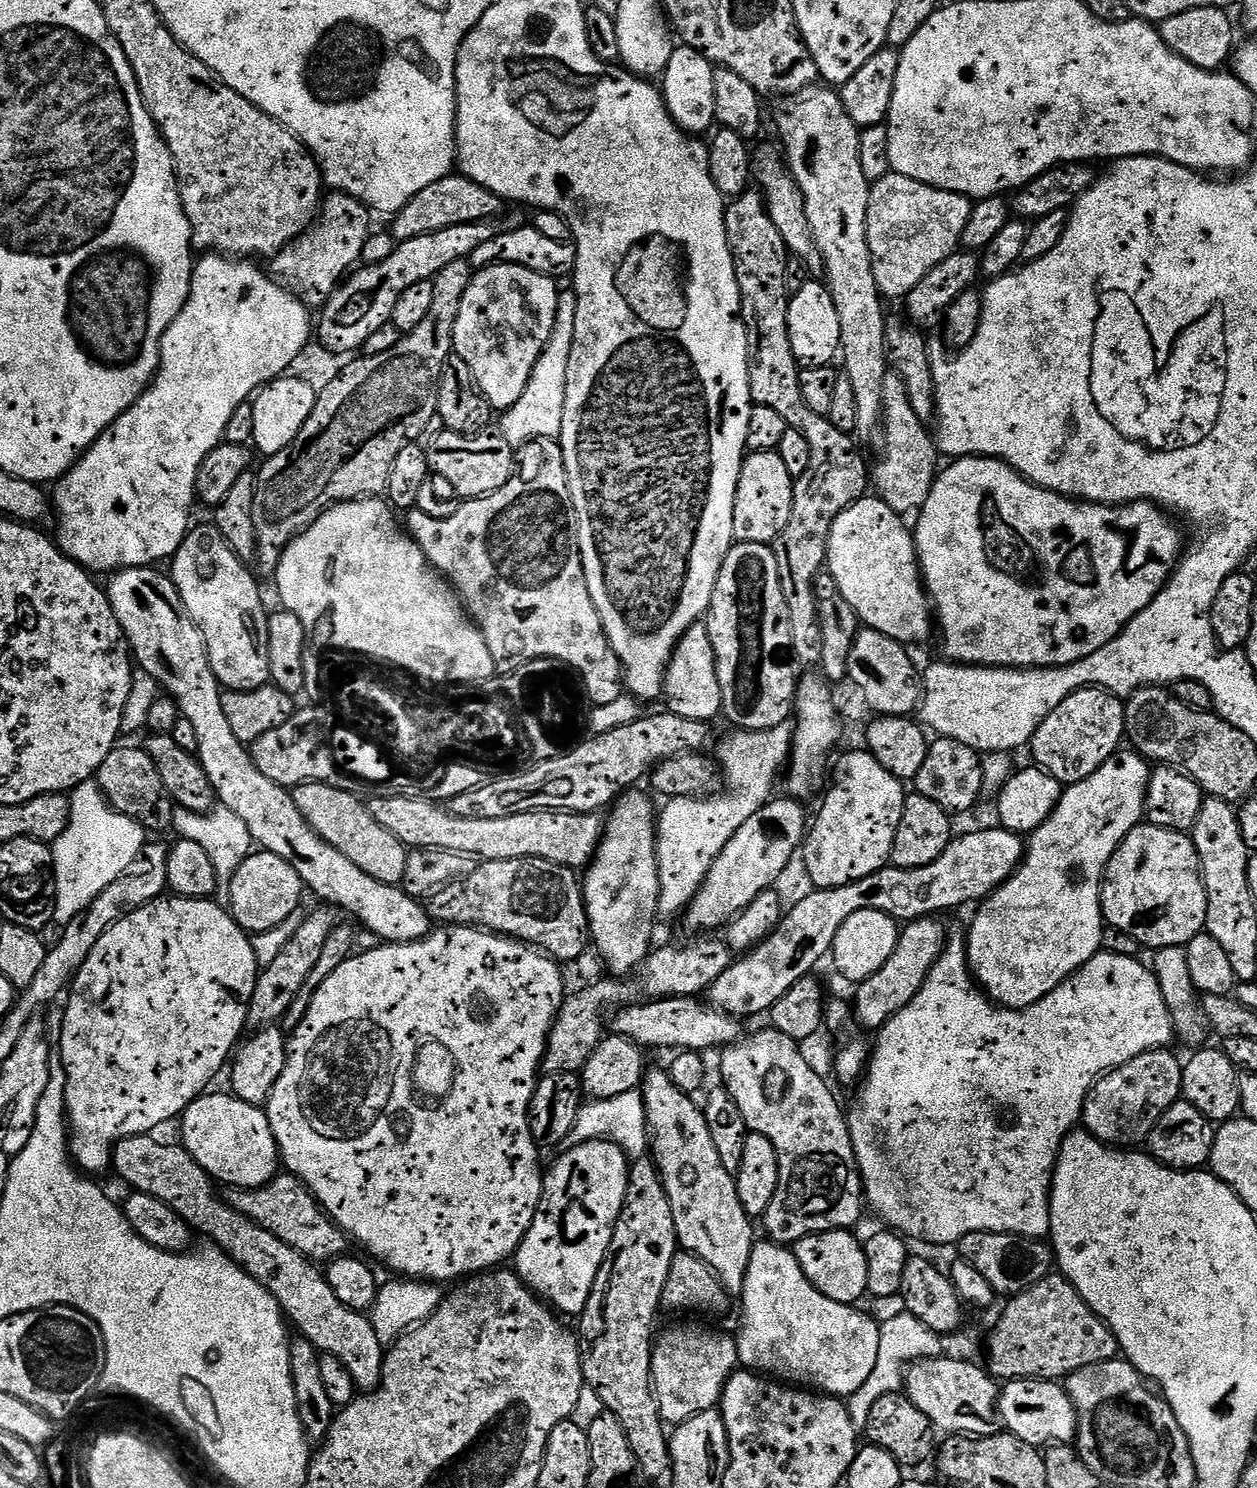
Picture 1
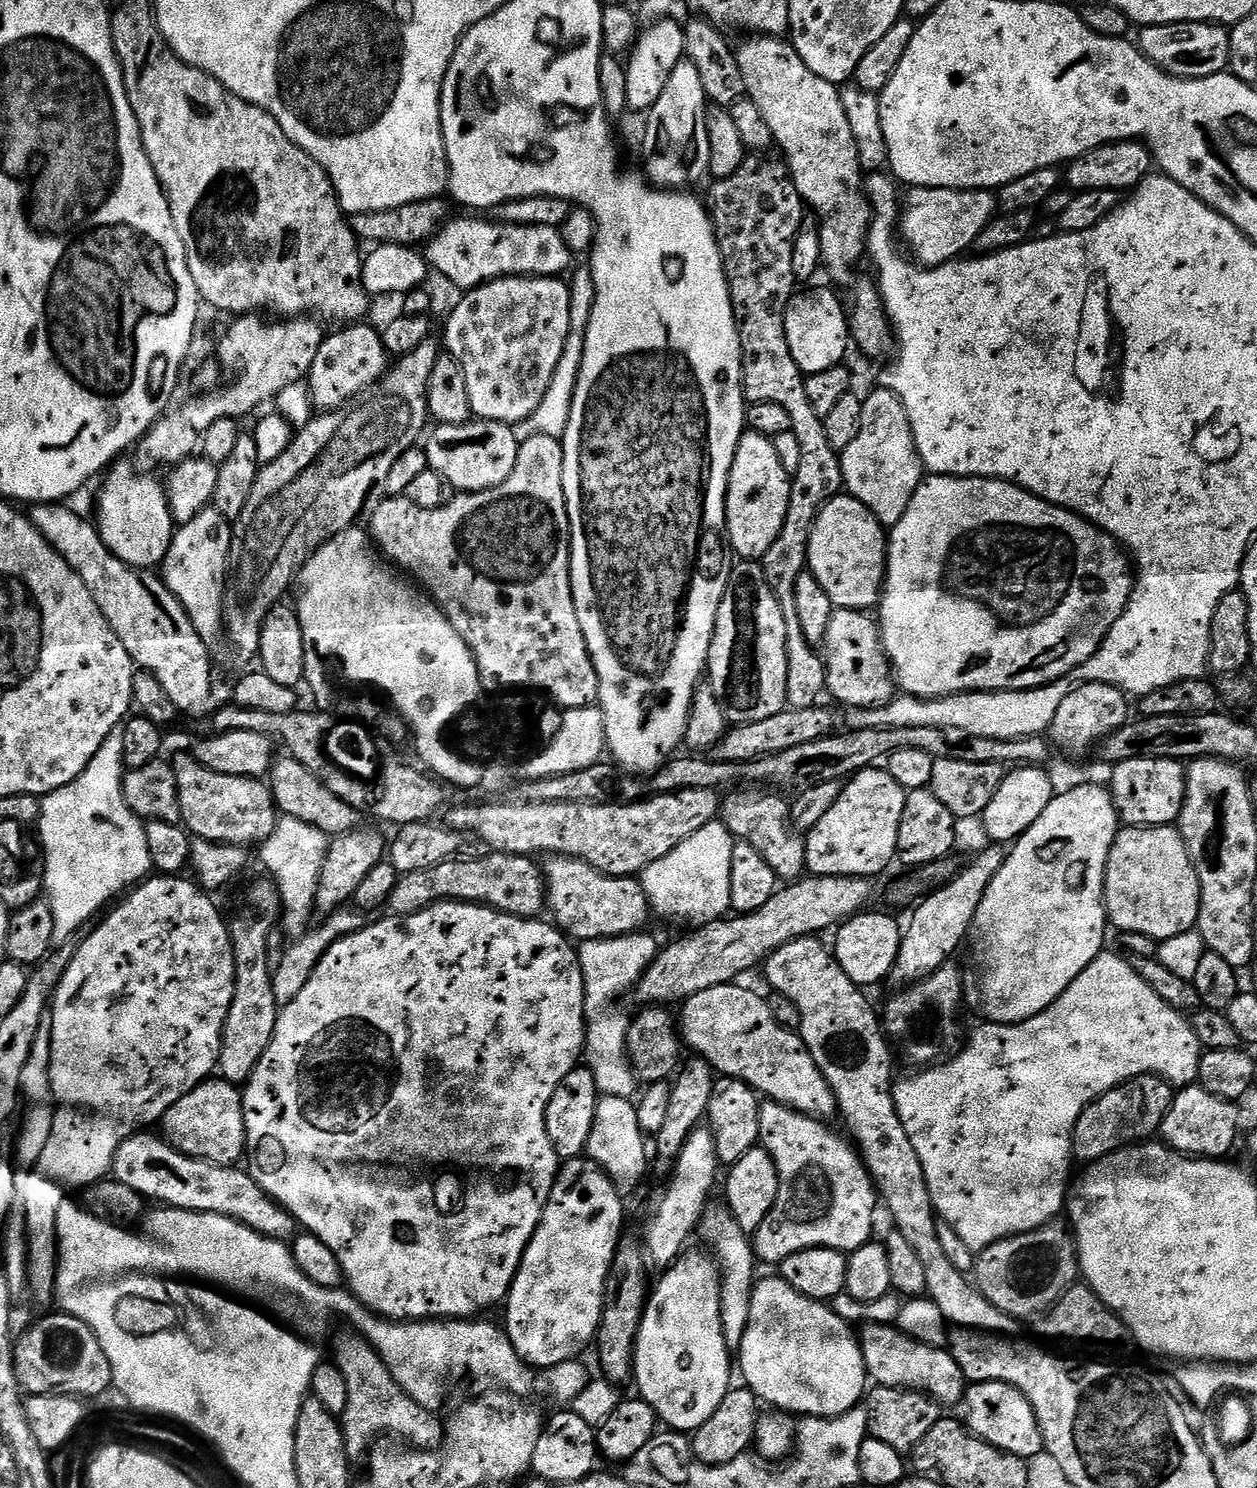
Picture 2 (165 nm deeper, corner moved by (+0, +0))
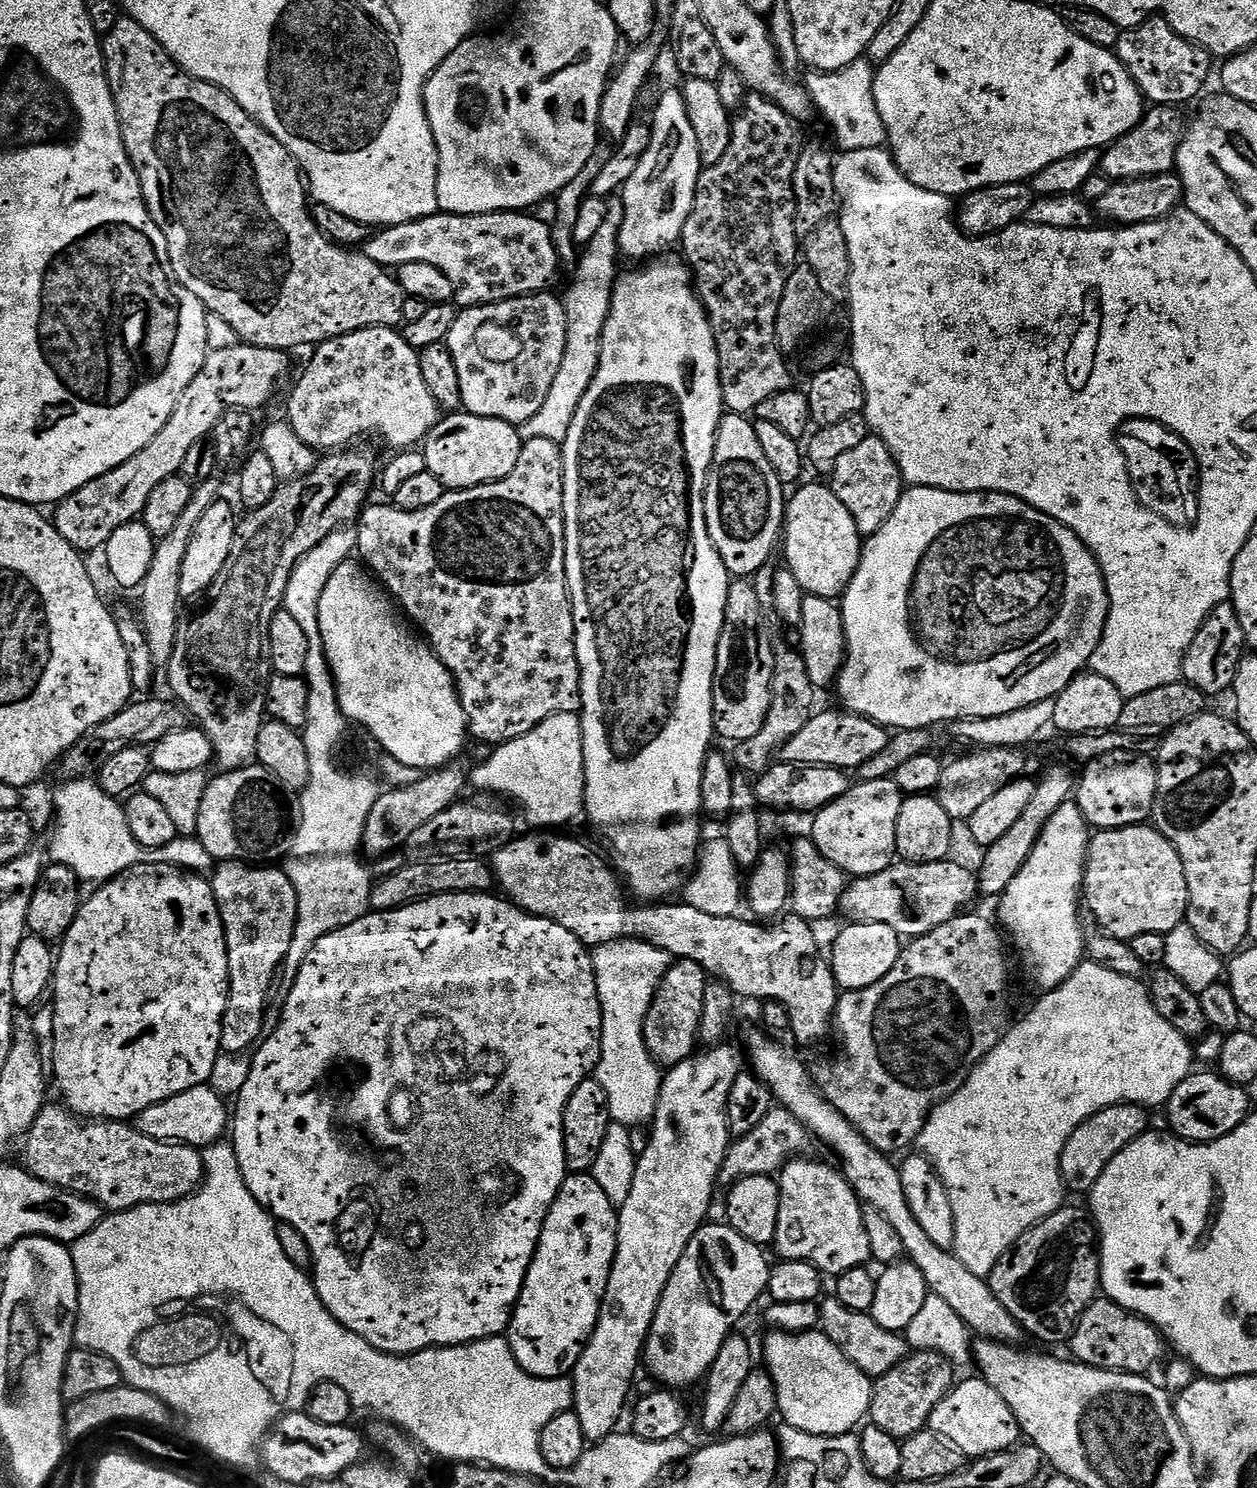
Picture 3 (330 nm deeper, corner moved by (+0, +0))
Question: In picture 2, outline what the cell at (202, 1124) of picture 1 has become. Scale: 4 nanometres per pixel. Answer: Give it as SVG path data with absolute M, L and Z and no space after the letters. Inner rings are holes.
M209 1078L186 1094L162 1121L162 1136L174 1148L187 1156L209 1160L227 1168L239 1165L248 1144L248 1124L244 1121L244 1104L240 1101L241 1089L223 1078Z

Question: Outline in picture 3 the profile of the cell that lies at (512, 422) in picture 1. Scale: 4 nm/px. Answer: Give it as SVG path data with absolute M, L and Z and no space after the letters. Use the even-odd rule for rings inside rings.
M609 199L606 205L606 218L602 221L602 227L594 233L594 238L590 238L588 244L583 245L574 264L576 269L572 272L572 281L568 289L562 292L566 310L566 354L562 354L562 366L558 366L558 374L550 385L550 394L546 394L546 402L542 402L542 410L538 410L538 414L534 414L534 418L525 424L519 425L521 441L550 438L550 442L563 445L566 434L570 434L570 422L574 422L574 414L586 390L590 390L590 382L594 382L598 358L602 354L602 330L610 314L612 289L616 287L618 279L616 260L624 217L623 199Z

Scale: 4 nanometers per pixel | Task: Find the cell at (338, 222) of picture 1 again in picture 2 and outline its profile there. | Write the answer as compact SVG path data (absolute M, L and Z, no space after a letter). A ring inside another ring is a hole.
M240 314L224 332L220 340L220 360L236 375L233 384L225 386L213 396L196 396L181 408L173 407L152 425L144 439L135 445L134 463L140 470L156 470L159 464L175 466L197 455L202 436L210 425L221 418L240 420L264 403L275 401L286 386L307 381L308 372L318 358L326 332L316 318L280 318L277 324L263 324L256 314Z

